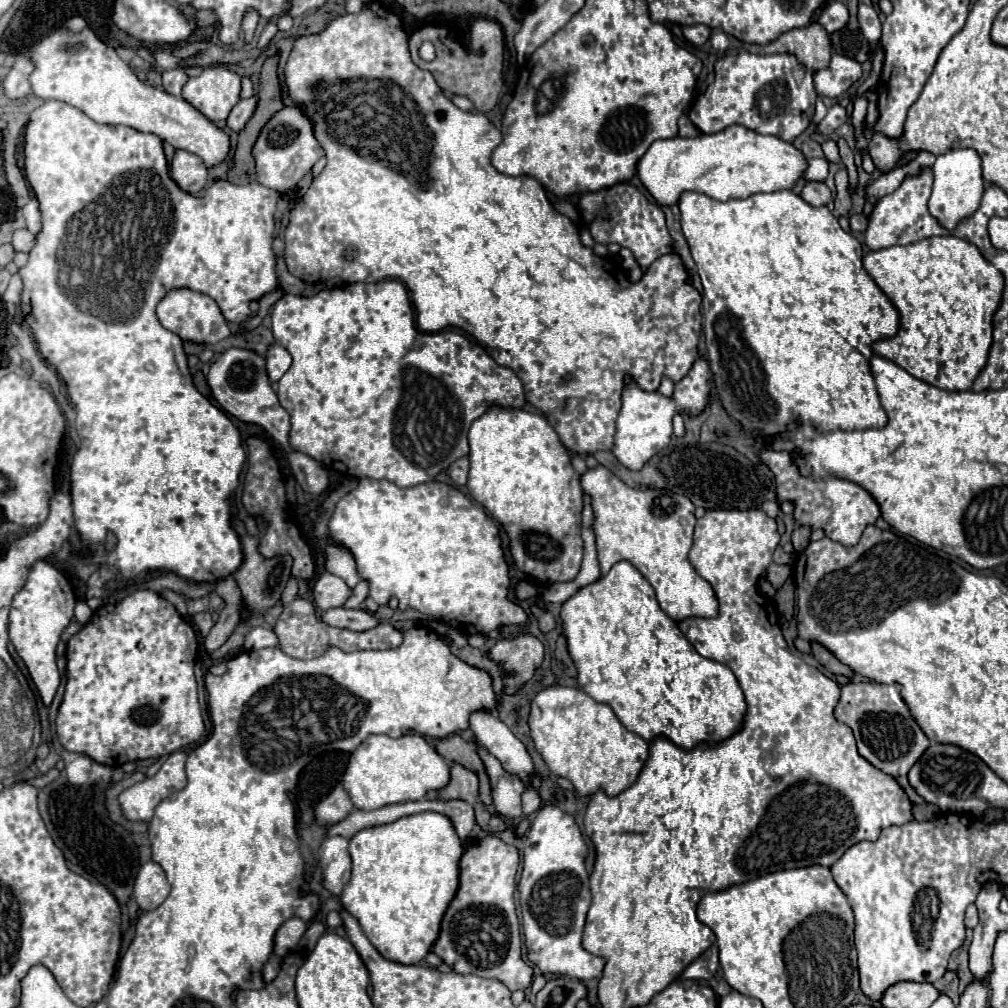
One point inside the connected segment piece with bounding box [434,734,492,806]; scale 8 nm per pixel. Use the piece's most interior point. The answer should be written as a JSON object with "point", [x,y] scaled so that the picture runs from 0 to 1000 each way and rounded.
{"point":[449,742]}

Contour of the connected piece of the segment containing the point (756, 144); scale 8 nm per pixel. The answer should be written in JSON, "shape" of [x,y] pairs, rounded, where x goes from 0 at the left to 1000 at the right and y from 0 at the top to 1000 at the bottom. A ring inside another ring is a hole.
{"shape":[[[728,123],[710,133],[696,133],[690,137],[651,139],[633,161],[633,177],[639,187],[657,204],[671,202],[679,188],[700,192],[708,198],[740,196],[750,190],[784,188],[798,175],[802,167],[800,155],[786,143],[772,135],[758,135],[740,125]]]}

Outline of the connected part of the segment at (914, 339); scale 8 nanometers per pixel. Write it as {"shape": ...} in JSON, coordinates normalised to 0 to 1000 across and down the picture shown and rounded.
{"shape":[[[925,234],[901,244],[883,244],[861,250],[855,260],[865,278],[893,310],[893,325],[889,333],[867,339],[867,351],[885,357],[905,373],[929,385],[962,387],[964,379],[980,357],[980,345],[984,341],[984,313],[992,304],[996,288],[996,276],[992,268],[976,258],[966,242],[946,234]]]}

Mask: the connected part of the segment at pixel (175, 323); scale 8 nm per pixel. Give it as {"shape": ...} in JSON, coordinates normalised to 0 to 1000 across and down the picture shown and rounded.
{"shape":[[[173,286],[169,288],[155,304],[155,313],[163,325],[177,331],[183,339],[200,339],[200,341],[212,341],[228,333],[228,325],[216,306],[216,302],[198,290],[192,290],[188,286]]]}

